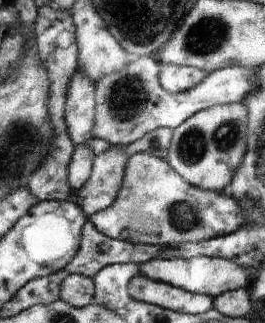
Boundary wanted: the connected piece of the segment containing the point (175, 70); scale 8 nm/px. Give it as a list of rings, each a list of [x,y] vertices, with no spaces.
[[[160,63],[160,83],[166,91],[171,93],[186,93],[200,85],[206,77],[208,71],[196,67],[177,67]]]

